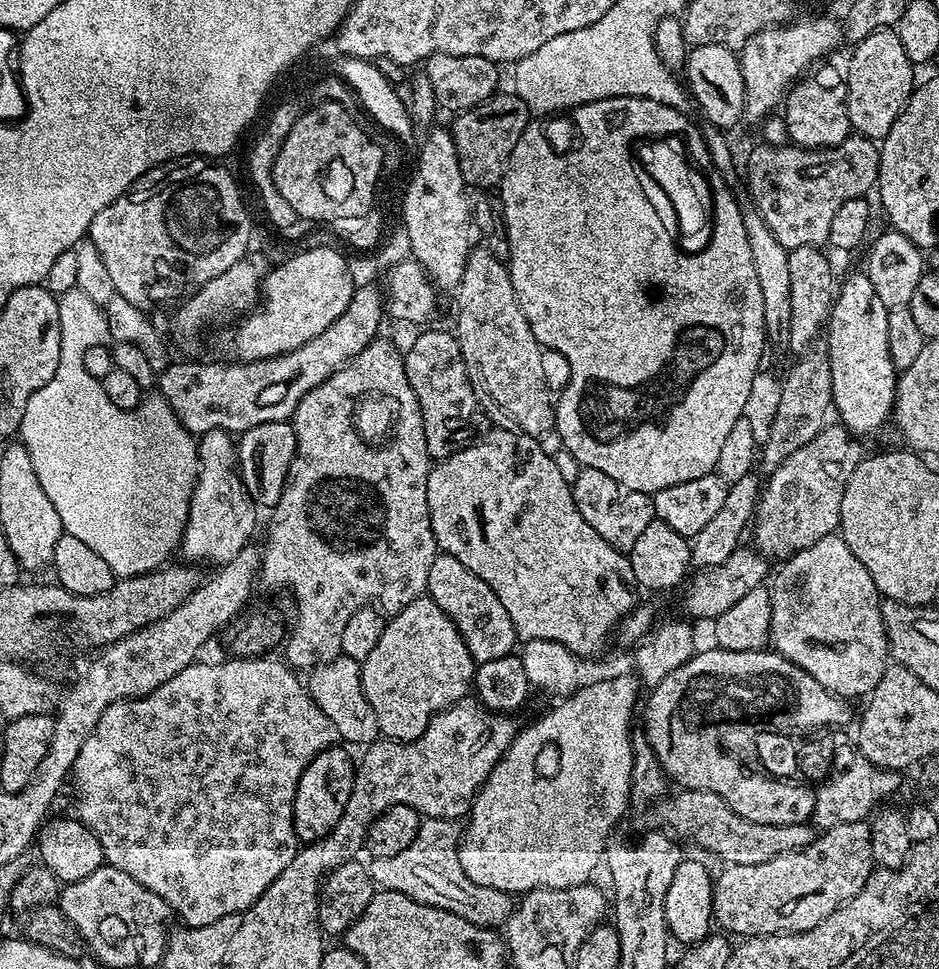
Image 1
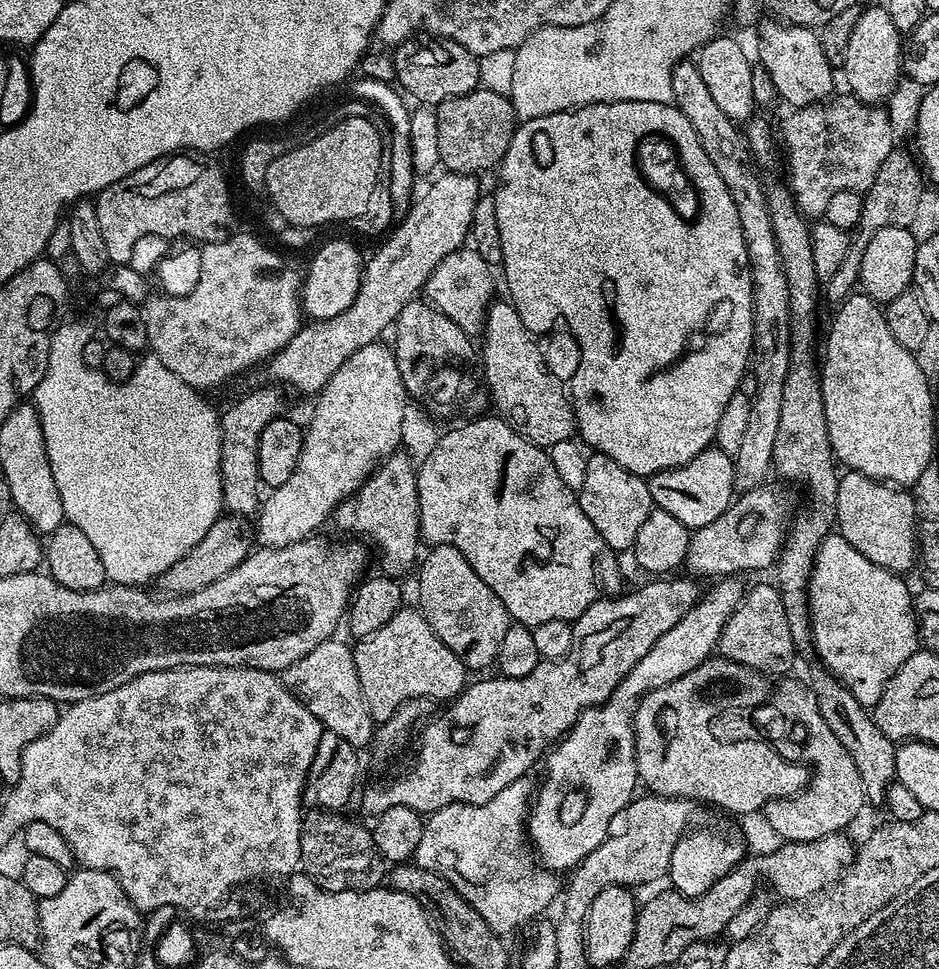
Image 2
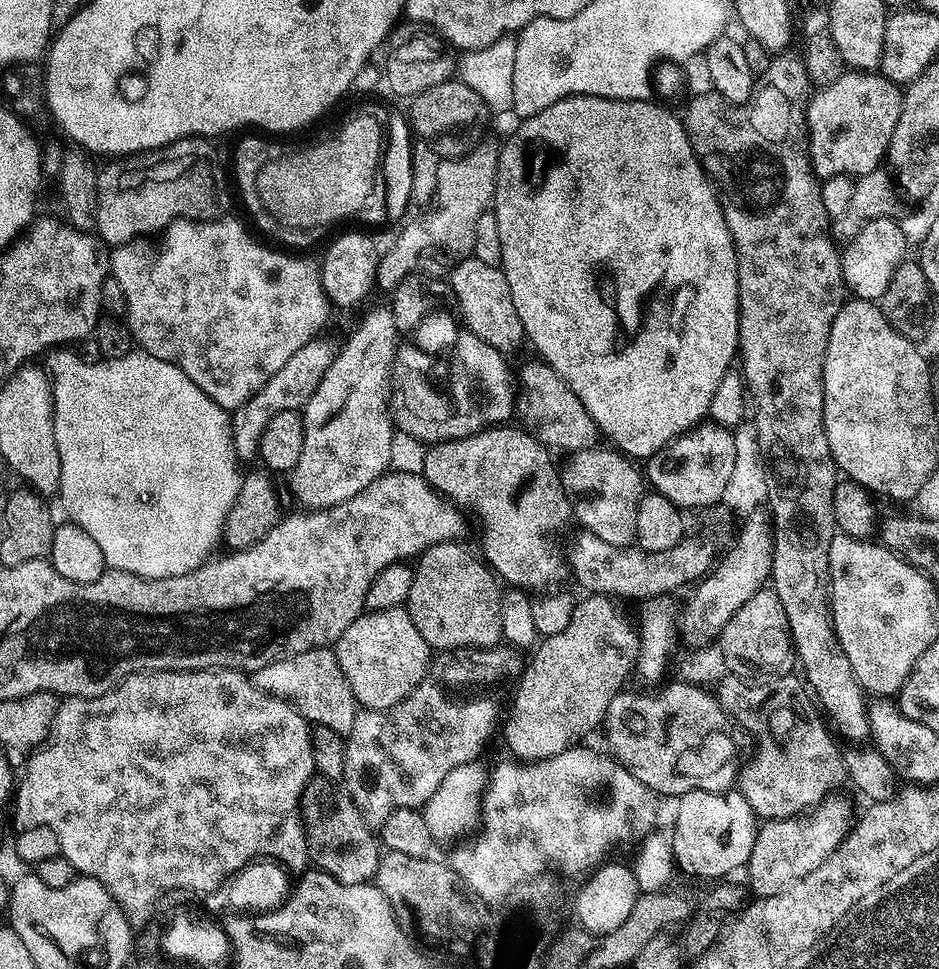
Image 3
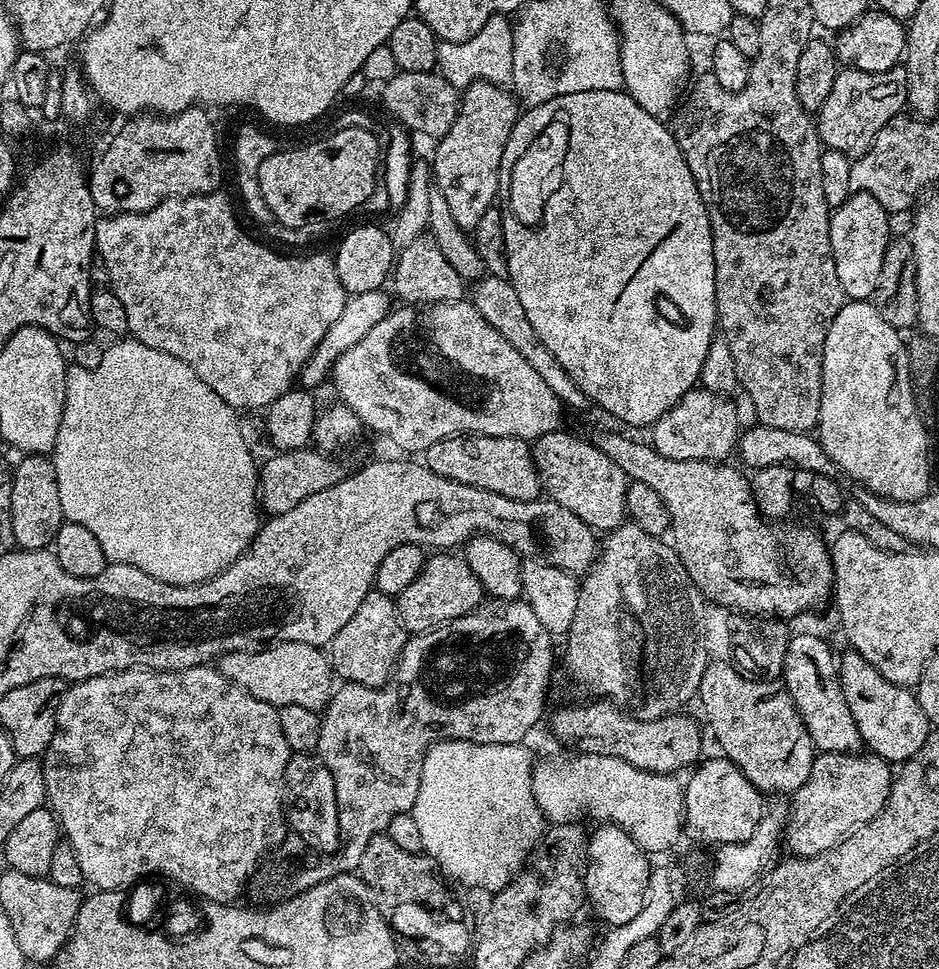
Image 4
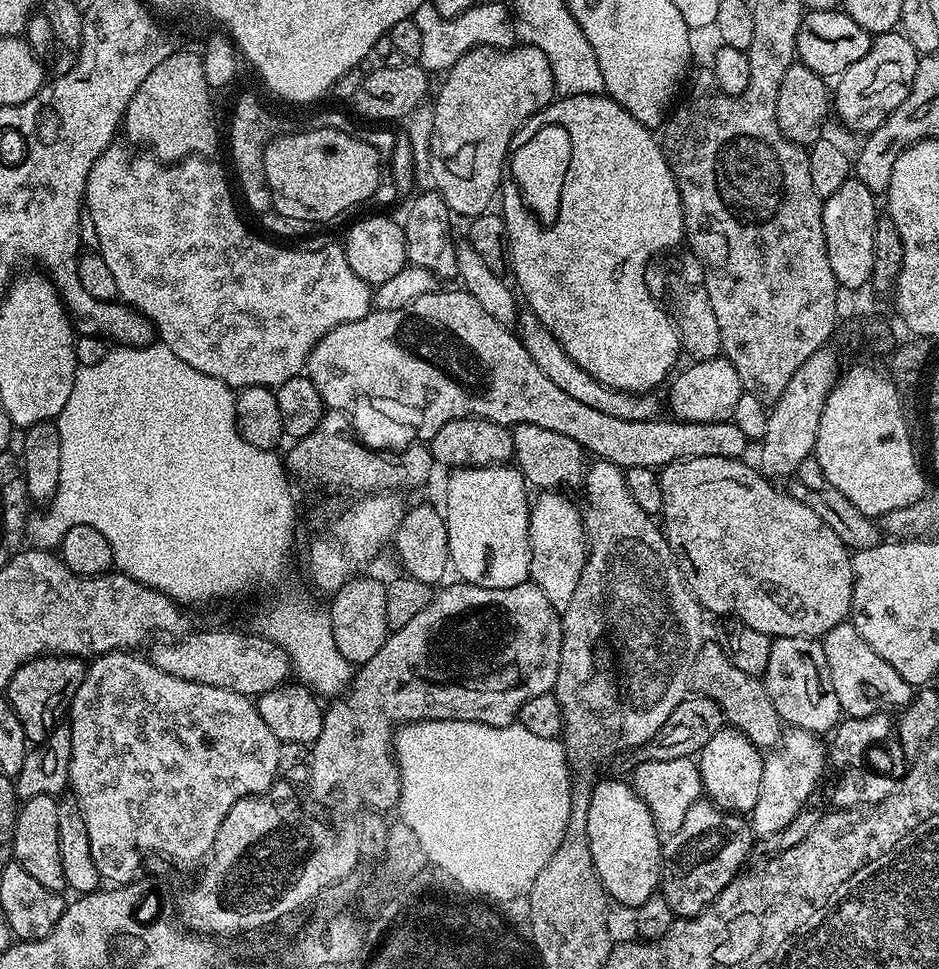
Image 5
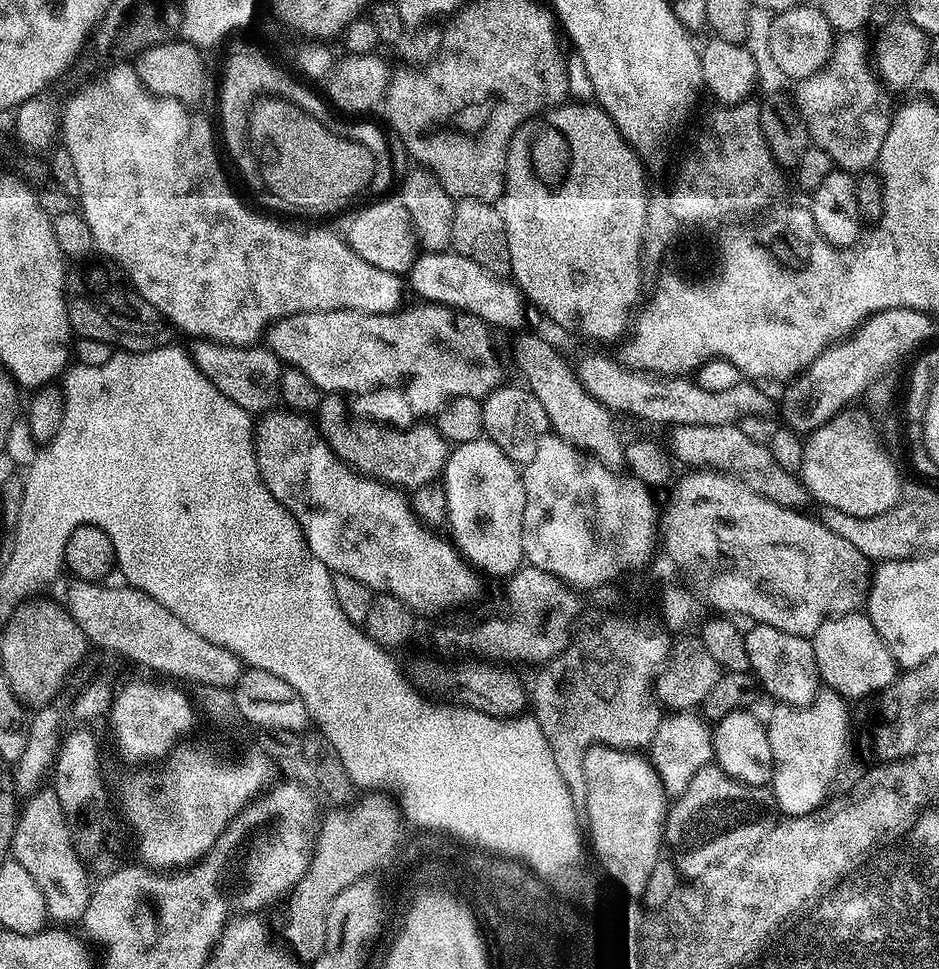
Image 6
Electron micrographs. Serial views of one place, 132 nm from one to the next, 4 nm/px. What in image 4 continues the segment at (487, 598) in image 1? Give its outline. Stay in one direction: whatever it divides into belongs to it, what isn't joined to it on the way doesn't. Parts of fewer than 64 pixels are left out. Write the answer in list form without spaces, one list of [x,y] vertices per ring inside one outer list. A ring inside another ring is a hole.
[[[432,555],[425,559],[424,568],[418,574],[418,578],[414,578],[414,582],[410,582],[410,586],[406,586],[406,590],[402,590],[402,594],[395,597],[400,621],[412,634],[428,632],[452,620],[462,618],[479,607],[486,599],[482,582],[478,582],[474,570],[470,570],[468,561],[463,555]]]

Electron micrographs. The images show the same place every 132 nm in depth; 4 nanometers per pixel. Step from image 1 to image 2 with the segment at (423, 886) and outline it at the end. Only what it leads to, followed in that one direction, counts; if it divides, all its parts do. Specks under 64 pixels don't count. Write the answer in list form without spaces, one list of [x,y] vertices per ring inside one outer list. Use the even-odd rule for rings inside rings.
[[[525,778],[510,782],[506,790],[494,794],[494,798],[490,798],[490,802],[485,804],[451,804],[431,813],[424,821],[422,842],[418,842],[414,857],[419,868],[430,870],[450,882],[450,886],[458,890],[458,894],[462,894],[462,898],[466,898],[466,902],[470,902],[470,906],[474,906],[474,910],[482,914],[482,918],[486,918],[486,926],[501,934],[522,927],[527,920],[535,921],[540,918],[535,916],[542,915],[552,903],[553,907],[562,892],[561,877],[538,866],[530,851],[530,841],[526,835],[530,797],[534,792],[534,784],[530,781],[531,779]]]

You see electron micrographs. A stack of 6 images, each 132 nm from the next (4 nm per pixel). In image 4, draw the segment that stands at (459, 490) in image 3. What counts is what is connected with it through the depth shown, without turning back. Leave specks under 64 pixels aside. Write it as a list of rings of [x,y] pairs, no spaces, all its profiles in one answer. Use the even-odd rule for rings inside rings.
[[[457,435],[438,441],[426,451],[426,463],[434,474],[466,486],[502,494],[515,500],[535,500],[541,495],[540,474],[532,461],[529,441],[518,437]]]

